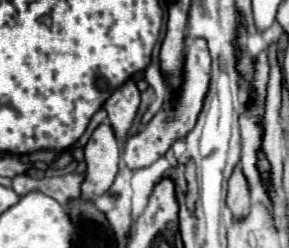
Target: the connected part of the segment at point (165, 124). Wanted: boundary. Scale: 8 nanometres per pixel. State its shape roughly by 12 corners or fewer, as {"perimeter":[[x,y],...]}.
{"perimeter":[[204,38],[186,40],[184,84],[126,140],[130,170],[150,166],[200,116],[210,90]]}

